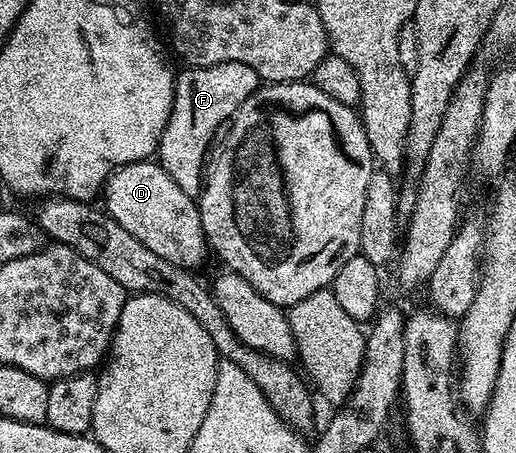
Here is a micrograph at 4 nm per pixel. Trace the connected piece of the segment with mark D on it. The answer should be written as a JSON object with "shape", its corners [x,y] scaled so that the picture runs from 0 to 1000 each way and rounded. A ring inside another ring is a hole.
{"shape":[[[300,351],[252,358],[227,371],[200,411],[198,457],[229,499],[260,517],[283,552],[298,552],[306,570],[322,570],[322,578],[337,578],[337,587],[380,596],[407,565],[403,528],[395,523],[388,488],[386,448],[360,428],[360,419],[351,419]]]}

